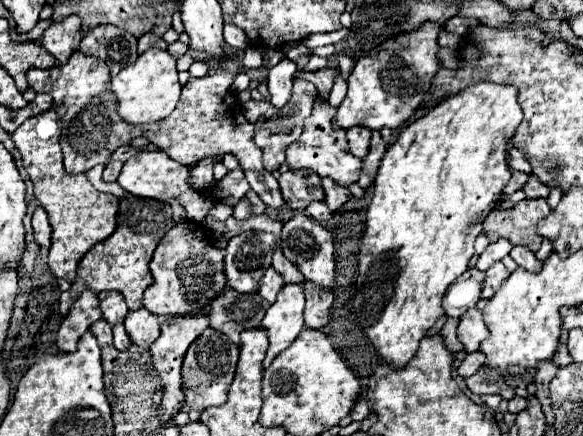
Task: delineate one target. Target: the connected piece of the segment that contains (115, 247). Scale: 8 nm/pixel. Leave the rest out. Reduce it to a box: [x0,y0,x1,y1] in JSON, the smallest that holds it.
[78,194,174,310]

